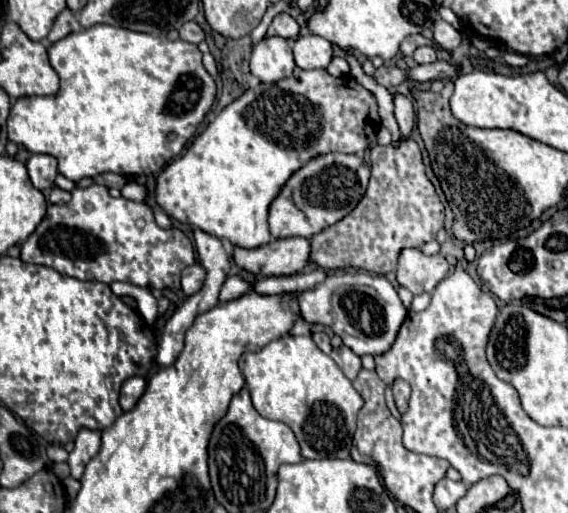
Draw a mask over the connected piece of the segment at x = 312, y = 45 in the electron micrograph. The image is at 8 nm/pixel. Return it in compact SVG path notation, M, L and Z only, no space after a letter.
M307 34L295 40L293 54L295 54L295 64L303 70L327 68L333 58L333 44L321 36Z

